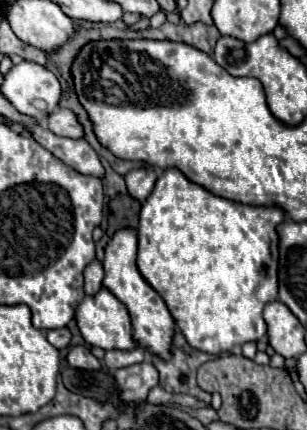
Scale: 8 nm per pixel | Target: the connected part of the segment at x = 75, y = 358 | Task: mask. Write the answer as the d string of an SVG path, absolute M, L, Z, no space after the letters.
M81 345L71 347L67 361L71 367L83 369L83 371L99 371L101 369L101 361L97 357L93 357L87 347L81 347Z

